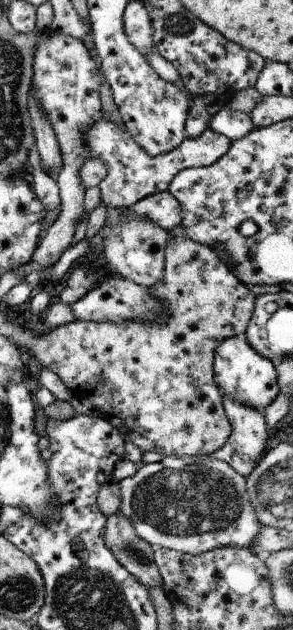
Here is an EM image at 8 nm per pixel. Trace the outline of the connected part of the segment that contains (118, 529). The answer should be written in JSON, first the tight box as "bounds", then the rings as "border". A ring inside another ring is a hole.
{"bounds":[105,512,162,589],"border":[[[122,512],[112,513],[107,518],[105,545],[118,562],[149,589],[162,587],[162,576],[154,562],[154,548],[136,534],[132,522]]]}

